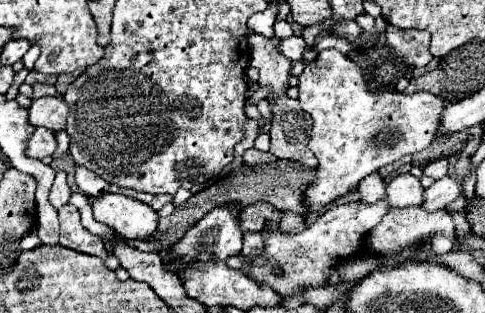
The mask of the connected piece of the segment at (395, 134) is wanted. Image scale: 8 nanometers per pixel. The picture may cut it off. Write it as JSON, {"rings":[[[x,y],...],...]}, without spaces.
{"rings":[[[325,49],[317,55],[315,61],[307,63],[305,71],[299,77],[299,103],[301,109],[311,113],[313,117],[309,149],[319,161],[317,177],[313,185],[307,189],[307,205],[309,205],[307,213],[315,213],[321,207],[331,205],[337,197],[345,195],[361,179],[375,173],[383,165],[389,165],[401,159],[403,155],[413,155],[429,147],[439,125],[441,109],[445,107],[445,101],[431,93],[407,95],[407,93],[389,91],[385,87],[377,87],[365,65],[349,59],[337,49]]]}

